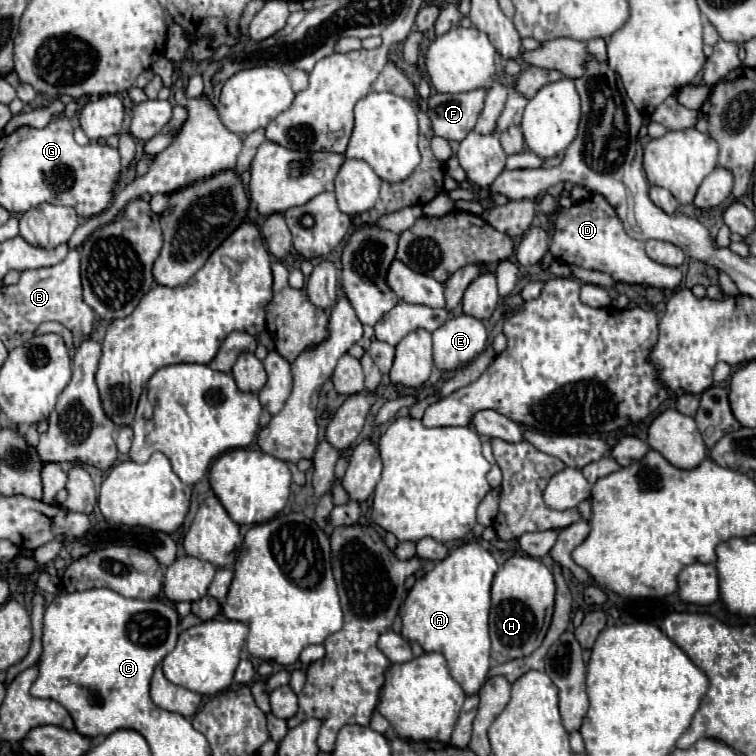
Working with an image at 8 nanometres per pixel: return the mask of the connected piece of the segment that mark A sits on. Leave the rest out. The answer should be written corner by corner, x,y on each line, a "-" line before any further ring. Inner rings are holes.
478,542
462,544
456,550
452,550
444,560
440,560
428,574
424,574
422,580
416,580
414,588
408,592
408,598
400,610
400,618
404,624
402,636
408,638
410,642
418,642
424,648
424,652
444,654
454,680
464,688
466,694
476,694
490,670
490,590
496,570
498,564
486,548
482,548

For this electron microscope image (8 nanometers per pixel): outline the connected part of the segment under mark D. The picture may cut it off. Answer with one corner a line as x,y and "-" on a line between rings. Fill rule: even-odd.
598,192
592,194
588,200
572,204
570,208
558,206
556,198
546,194
542,200
536,202
536,214
546,214
552,220
554,234
550,240
550,252
562,264
600,270
610,274
616,282
646,284
660,290
676,288
682,280
682,272
678,268
664,266
648,258
648,254
644,252
644,242
624,232
622,220
618,218
614,206

